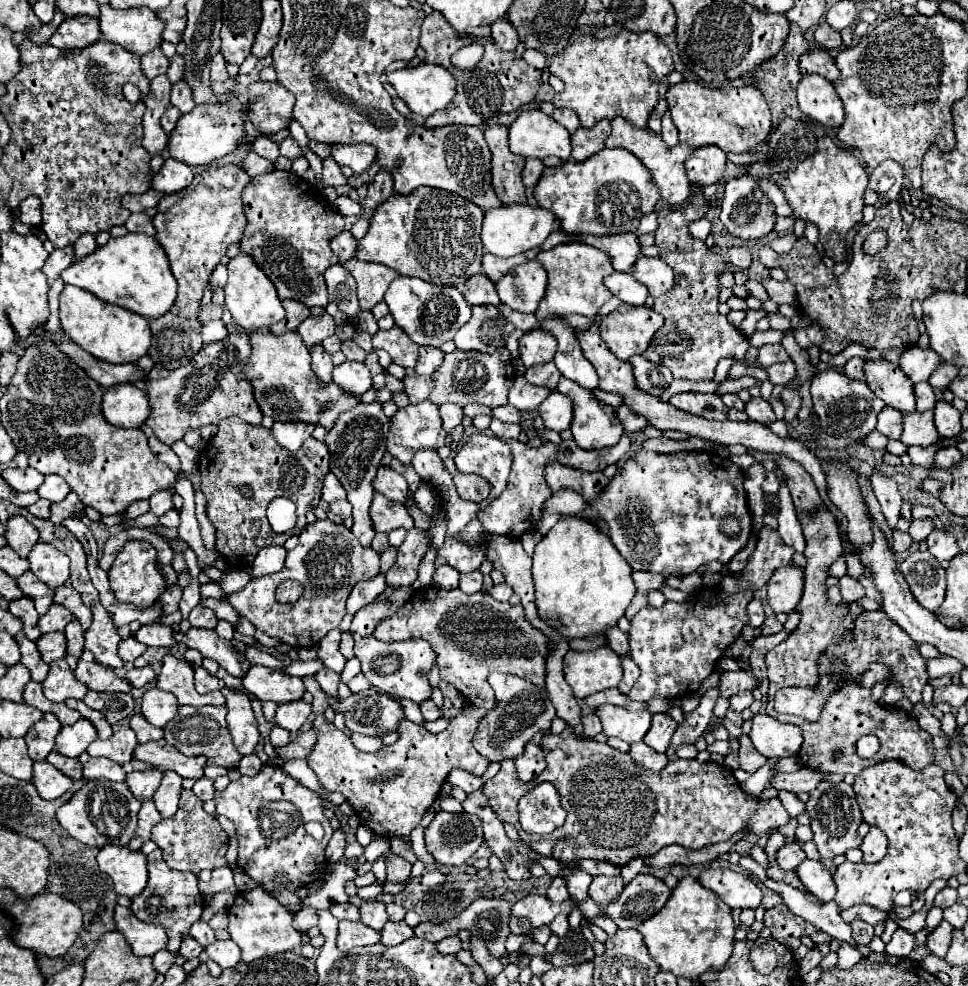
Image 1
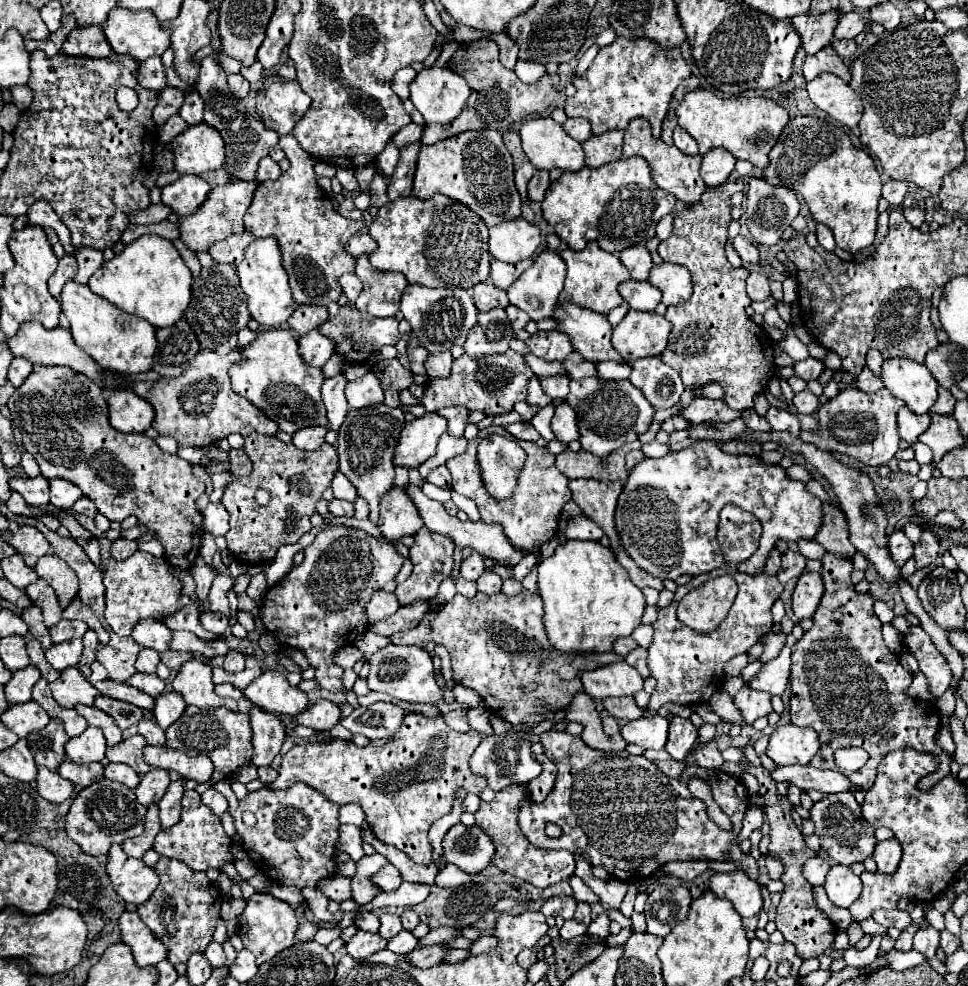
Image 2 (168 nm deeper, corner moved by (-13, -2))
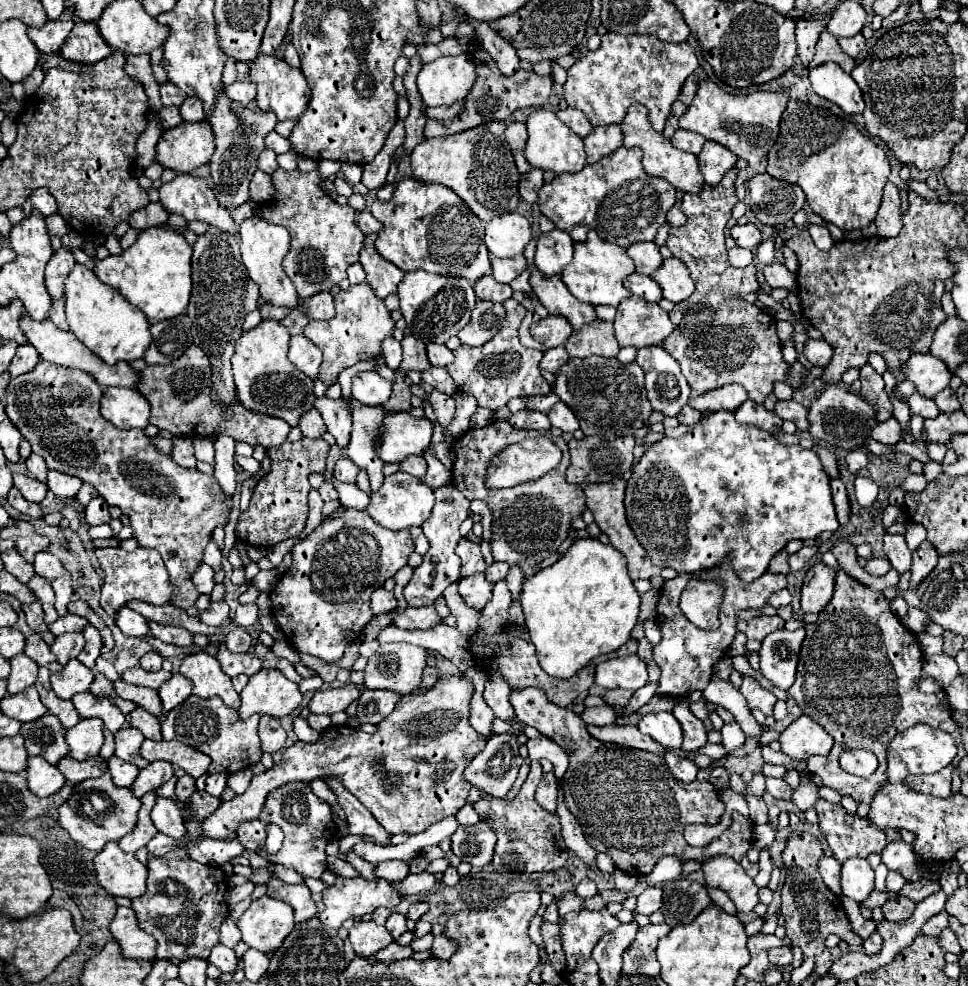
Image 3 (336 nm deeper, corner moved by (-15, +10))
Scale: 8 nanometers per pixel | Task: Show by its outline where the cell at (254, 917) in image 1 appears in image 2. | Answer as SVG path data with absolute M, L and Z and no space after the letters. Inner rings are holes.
M254 893L238 921L240 921L238 935L244 943L244 947L254 953L258 965L270 961L274 955L278 955L280 951L284 951L286 947L292 947L296 943L294 933L296 933L298 921L296 921L294 909L288 903L278 901L268 893Z

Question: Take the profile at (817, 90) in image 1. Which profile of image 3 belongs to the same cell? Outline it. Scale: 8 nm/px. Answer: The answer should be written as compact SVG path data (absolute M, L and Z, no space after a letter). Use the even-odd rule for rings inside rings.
M828 61L810 69L810 83L816 95L836 103L844 113L856 115L864 111L860 87L848 73L844 73L842 67L838 67L838 63Z

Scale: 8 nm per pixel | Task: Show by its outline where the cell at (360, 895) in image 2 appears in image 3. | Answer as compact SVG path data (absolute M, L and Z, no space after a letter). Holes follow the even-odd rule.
M338 877L332 887L322 891L322 895L324 895L322 901L324 901L326 909L318 915L318 919L320 919L322 925L326 925L330 929L338 929L338 927L342 927L342 923L346 919L358 919L358 917L362 917L366 913L372 913L378 907L392 909L400 901L400 895L390 887L388 881L384 881L384 879L380 879L380 881L366 881L362 877L354 877L354 879Z

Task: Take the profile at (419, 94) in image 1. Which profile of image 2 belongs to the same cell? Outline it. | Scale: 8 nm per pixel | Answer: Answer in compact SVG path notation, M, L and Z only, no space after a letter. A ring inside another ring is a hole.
M448 67L422 69L410 85L410 101L422 113L424 123L450 123L470 97L468 83Z

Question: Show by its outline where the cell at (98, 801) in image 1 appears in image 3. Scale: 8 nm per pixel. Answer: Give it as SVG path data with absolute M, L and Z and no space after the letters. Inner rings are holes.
M106 769L102 777L86 779L72 787L72 795L58 809L60 813L58 823L82 847L92 849L92 851L102 851L102 847L108 841L118 841L128 831L132 831L132 827L138 821L138 809L140 809L140 801L134 797L134 793L126 787L116 787L110 772Z

